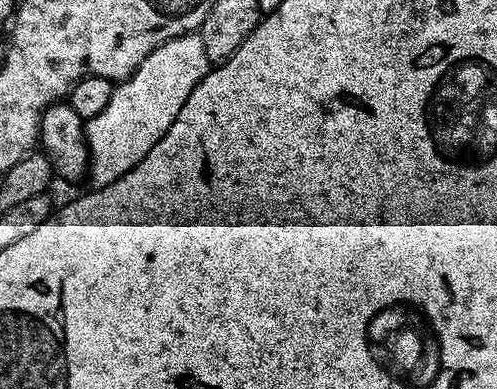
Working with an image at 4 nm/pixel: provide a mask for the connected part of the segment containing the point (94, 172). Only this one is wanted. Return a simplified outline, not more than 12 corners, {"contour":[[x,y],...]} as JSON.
{"contour":[[167,40],[85,123],[97,188],[159,144],[210,69]]}

